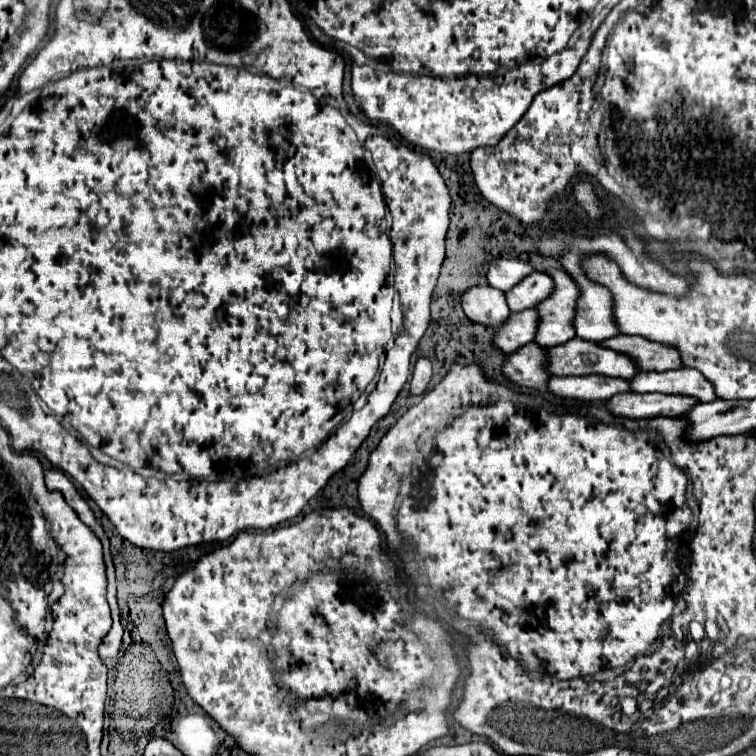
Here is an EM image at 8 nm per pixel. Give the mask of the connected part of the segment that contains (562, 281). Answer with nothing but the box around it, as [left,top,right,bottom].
[537,268,581,348]

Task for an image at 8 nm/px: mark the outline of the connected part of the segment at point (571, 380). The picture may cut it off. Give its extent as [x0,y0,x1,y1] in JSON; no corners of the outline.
[549,374,631,402]

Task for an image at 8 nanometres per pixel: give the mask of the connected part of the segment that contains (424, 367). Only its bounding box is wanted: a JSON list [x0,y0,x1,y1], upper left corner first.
[411,358,431,394]

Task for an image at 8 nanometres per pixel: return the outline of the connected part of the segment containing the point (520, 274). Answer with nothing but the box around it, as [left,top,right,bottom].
[487,258,533,292]

